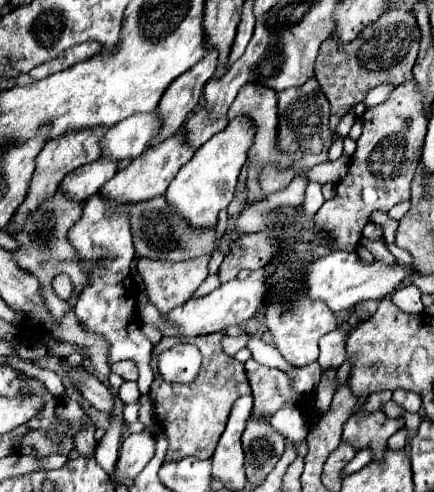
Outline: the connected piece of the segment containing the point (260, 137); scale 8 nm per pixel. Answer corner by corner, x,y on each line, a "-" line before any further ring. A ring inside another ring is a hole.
255,82
245,84
239,90
235,102
231,104
229,118
235,118
237,114
247,114
257,126
257,136
255,136
255,142
253,142
253,146
249,150
249,162
251,162
251,166
249,166
249,200
261,200
263,194
261,194
259,182
257,182
261,166
275,160
275,164
279,168
289,168
287,154
279,152
279,148
277,148
277,96
275,96
275,90
271,90
267,86
261,86
261,84
255,84

